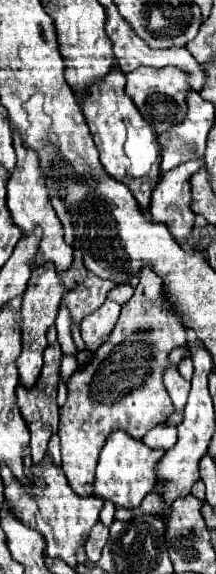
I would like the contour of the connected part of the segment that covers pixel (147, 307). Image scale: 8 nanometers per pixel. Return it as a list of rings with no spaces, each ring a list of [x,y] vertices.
[[[143,268],[139,270],[135,294],[123,304],[121,316],[107,342],[95,350],[87,366],[81,366],[67,380],[69,398],[61,408],[59,420],[63,472],[69,486],[81,498],[93,494],[97,458],[109,434],[123,430],[135,440],[141,440],[153,426],[173,414],[163,374],[171,364],[169,352],[177,346],[187,346],[187,328],[163,292],[163,280],[151,268]]]

